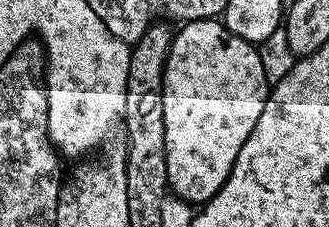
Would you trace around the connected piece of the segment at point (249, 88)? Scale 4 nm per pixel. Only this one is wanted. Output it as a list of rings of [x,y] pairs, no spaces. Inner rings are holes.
[[[219,18],[195,19],[192,23],[184,23],[181,28],[181,31],[177,30],[172,36],[170,53],[164,66],[162,113],[166,121],[166,173],[168,174],[168,187],[171,194],[172,191],[176,194],[173,196],[177,200],[193,205],[203,205],[209,203],[216,196],[218,189],[222,189],[222,185],[230,177],[230,169],[234,165],[238,153],[242,153],[242,145],[246,145],[246,137],[250,137],[250,133],[254,133],[254,125],[258,125],[258,117],[262,117],[262,109],[268,100],[270,84],[262,69],[262,57],[259,50],[242,37],[230,33],[230,29],[226,29]]]

